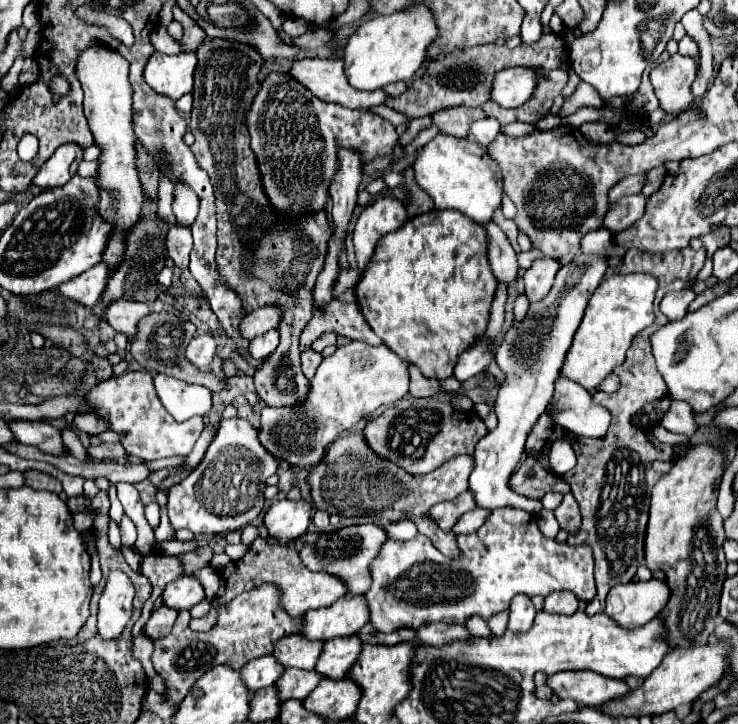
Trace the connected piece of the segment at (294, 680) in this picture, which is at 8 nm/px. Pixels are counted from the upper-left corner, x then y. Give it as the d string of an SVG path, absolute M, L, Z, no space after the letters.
M286 669L278 687L278 697L282 701L286 699L304 699L318 683L322 681L322 675L318 671L304 671L304 669Z

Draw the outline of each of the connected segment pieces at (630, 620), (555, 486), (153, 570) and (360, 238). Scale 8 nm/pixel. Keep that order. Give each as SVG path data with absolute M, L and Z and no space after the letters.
M662 579L616 585L606 597L606 615L628 629L650 623L670 599L668 583Z
M524 459L520 467L510 477L510 487L526 497L540 499L548 491L558 491L562 495L570 493L570 485L554 477L552 473L544 473L534 459Z
M154 551L152 555L144 557L142 561L142 571L144 571L144 577L150 579L150 585L152 585L152 595L150 599L144 603L144 609L142 609L142 619L138 621L140 625L144 625L154 609L154 601L164 593L164 587L174 581L176 577L180 577L182 569L180 569L180 561L176 557L168 557L168 555L162 555L158 551Z
M382 195L374 203L364 207L354 227L354 249L360 273L364 273L368 263L372 261L380 237L402 227L406 219L408 213L404 205L392 195Z

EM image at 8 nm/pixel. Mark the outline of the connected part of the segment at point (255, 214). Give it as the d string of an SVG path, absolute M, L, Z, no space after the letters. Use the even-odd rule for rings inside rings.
M212 41L208 45L198 47L198 65L194 73L194 107L192 107L192 117L190 117L190 131L196 137L194 145L190 147L196 163L208 173L212 185L214 185L214 195L216 195L216 219L218 219L218 269L220 277L240 295L242 307L246 313L258 309L260 305L268 303L280 303L284 309L284 319L280 321L280 345L278 349L268 357L268 361L256 369L254 373L254 385L256 393L260 399L270 405L270 407L284 407L284 405L296 405L300 399L306 399L310 381L304 377L300 369L300 349L298 349L298 337L304 329L304 325L312 317L312 287L318 277L318 273L324 267L324 257L326 257L326 243L330 239L330 221L324 211L306 217L296 225L296 221L284 221L276 217L272 207L268 205L268 199L264 191L260 189L260 173L256 169L256 157L250 149L250 137L244 125L244 115L248 105L252 103L252 97L256 95L258 89L258 71L262 65L260 53L246 43L230 43L230 41ZM268 257L276 257L276 269L266 267L264 261Z

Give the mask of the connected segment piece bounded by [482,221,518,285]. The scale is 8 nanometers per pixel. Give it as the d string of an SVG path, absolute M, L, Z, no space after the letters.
M496 223L482 225L486 229L488 237L488 263L492 267L492 273L496 279L506 281L508 285L514 283L518 275L518 263L516 263L516 251L512 249L506 233Z

